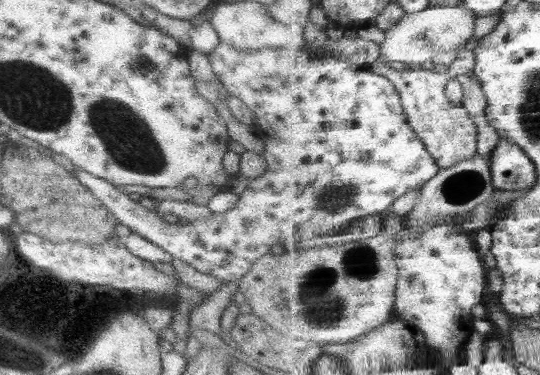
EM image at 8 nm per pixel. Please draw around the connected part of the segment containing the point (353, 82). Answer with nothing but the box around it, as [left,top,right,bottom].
[73,42,440,282]

